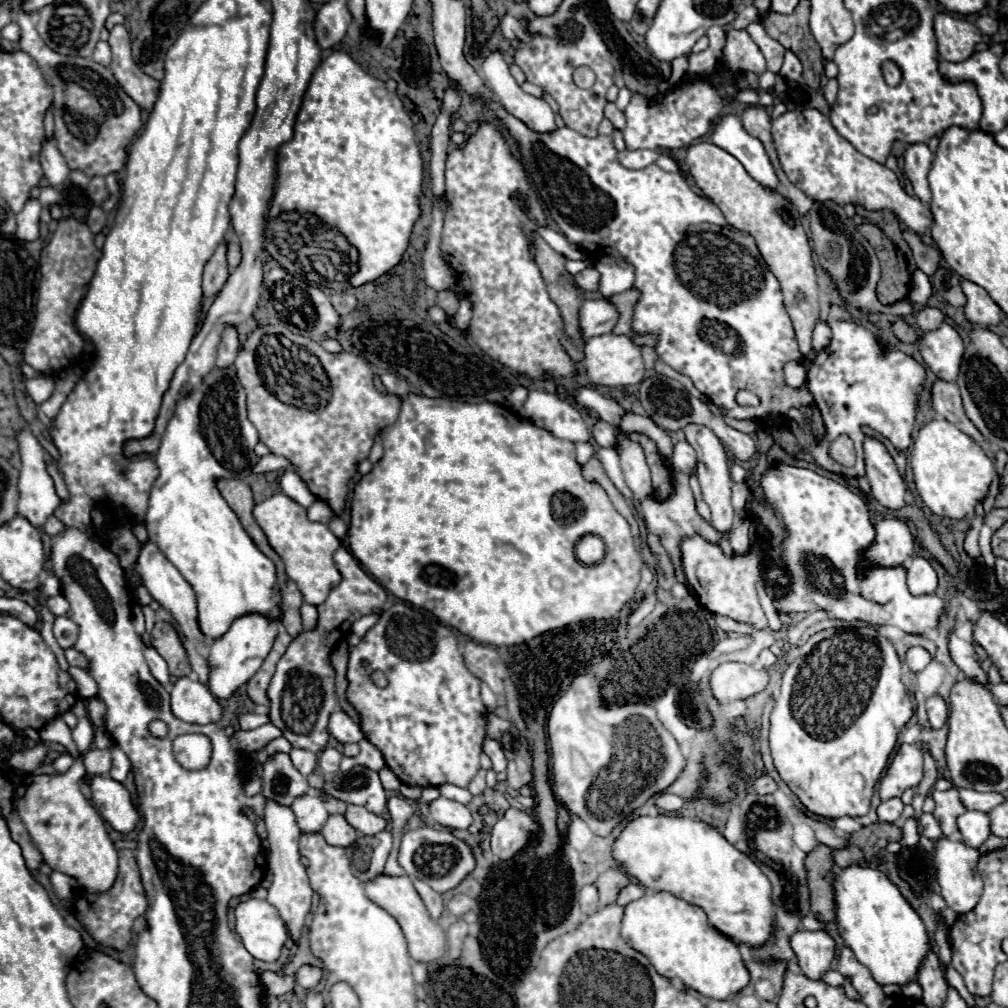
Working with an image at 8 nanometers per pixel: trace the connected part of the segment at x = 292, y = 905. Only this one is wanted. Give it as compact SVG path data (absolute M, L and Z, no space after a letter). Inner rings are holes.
M266 800L264 808L264 822L268 830L268 844L270 844L270 858L268 858L268 868L274 874L272 886L268 888L268 902L276 906L280 912L282 920L290 928L294 940L298 940L298 932L304 926L306 914L310 912L310 900L312 900L312 888L308 884L308 874L306 868L300 864L300 852L298 852L298 836L300 828L296 824L296 816L290 806L280 804L276 800Z

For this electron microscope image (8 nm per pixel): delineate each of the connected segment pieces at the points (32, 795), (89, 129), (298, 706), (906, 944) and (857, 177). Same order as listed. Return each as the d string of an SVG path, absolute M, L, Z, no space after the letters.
M84 754L76 758L66 774L23 776L15 787L15 803L18 816L40 850L44 862L52 870L72 876L80 888L100 894L108 892L116 880L118 852L108 836L102 816L78 788L78 780L86 776L82 756Z
M16 12L16 18L22 32L18 42L20 50L36 60L42 76L54 90L54 138L70 170L80 170L88 178L122 172L128 156L126 148L142 128L140 106L120 88L106 66L94 62L92 58L60 56L58 52L52 52L44 40L40 40L32 16Z
M340 544L334 554L336 568L342 572L342 582L332 588L324 604L318 606L318 632L302 632L288 646L286 654L276 666L276 674L268 688L272 700L270 722L276 724L294 748L310 750L320 754L328 744L328 716L338 708L338 698L334 696L334 668L330 666L330 652L342 638L348 636L350 624L354 624L364 614L382 612L386 602L384 588L368 576L350 550Z
M866 864L842 868L834 878L834 900L838 934L878 984L906 984L916 978L916 970L930 948L930 938L918 912L884 872Z
M808 108L782 114L780 118L772 120L772 138L776 144L782 170L786 172L788 180L796 188L800 188L808 198L816 202L832 200L838 206L846 204L862 206L872 212L888 208L910 230L918 234L930 230L932 224L930 208L924 206L918 198L908 196L892 170L860 154L848 140L844 140L830 124L830 118L824 116L822 112Z

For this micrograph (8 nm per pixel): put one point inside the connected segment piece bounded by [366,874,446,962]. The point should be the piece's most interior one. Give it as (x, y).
(396, 894)

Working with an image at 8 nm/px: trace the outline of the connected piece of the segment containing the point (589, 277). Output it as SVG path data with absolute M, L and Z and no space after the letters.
M588 266L588 268L586 268L586 270L582 270L580 274L576 274L576 276L574 276L574 280L576 280L578 288L594 292L594 290L596 290L596 284L598 284L598 280L600 280L600 274L596 272L596 268Z

